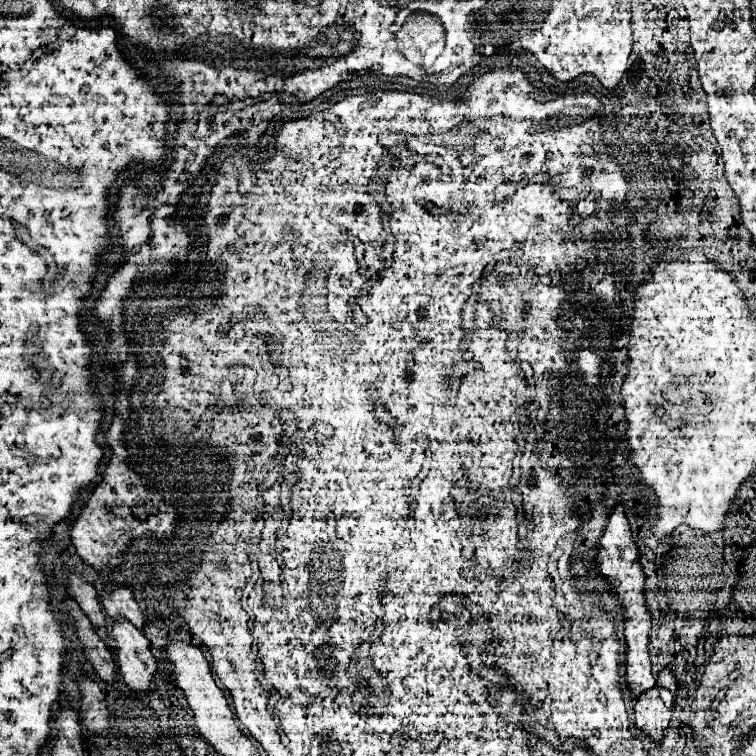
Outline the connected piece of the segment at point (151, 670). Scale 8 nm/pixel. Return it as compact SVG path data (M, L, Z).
M124 619L114 623L110 635L116 643L116 655L124 683L134 693L152 693L158 667L150 651L150 641L142 631Z

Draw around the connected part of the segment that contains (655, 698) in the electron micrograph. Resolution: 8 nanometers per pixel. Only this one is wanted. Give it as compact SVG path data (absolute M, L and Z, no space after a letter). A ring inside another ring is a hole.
M664 669L658 677L658 683L642 693L636 699L634 705L634 725L648 735L654 743L662 743L670 717L672 717L672 707L674 707L674 697L676 697L676 679L670 669Z

